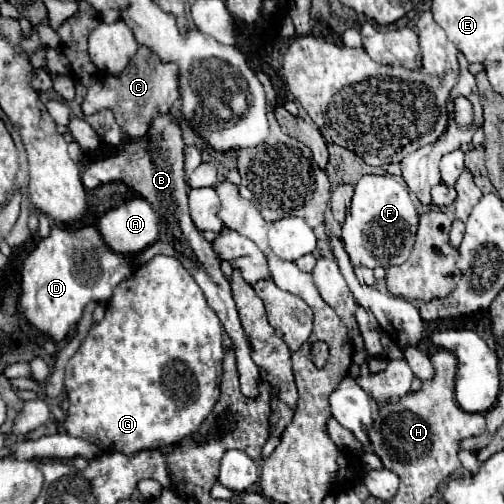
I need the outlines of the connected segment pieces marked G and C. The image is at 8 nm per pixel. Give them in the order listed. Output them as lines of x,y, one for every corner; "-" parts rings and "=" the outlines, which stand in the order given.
157,255
145,265
141,265
131,279
125,279
117,285
117,291
107,301
107,311
101,323
91,325
87,339
81,343
77,353
69,359
65,367
65,389
69,397
69,427
65,421
65,431
73,437
89,439
91,443
99,445
103,451
123,451
127,455
133,455
141,449
159,449
169,447
183,439
185,435
191,435
199,429
199,425
205,421
209,411
219,399
219,383
221,383
221,361
223,361
223,333
221,333
221,321
217,319
215,311
207,305
205,295
201,287
195,283
195,279
189,275
189,271
183,267
179,259
173,259
171,255
=
139,47
137,55
129,61
127,69
121,75
105,75
95,85
89,87
83,99
83,113
97,113
99,109
111,109
117,123
131,139
141,139
153,115
157,111
169,111
173,101
179,97
179,71
175,63
165,63
149,51
149,47

